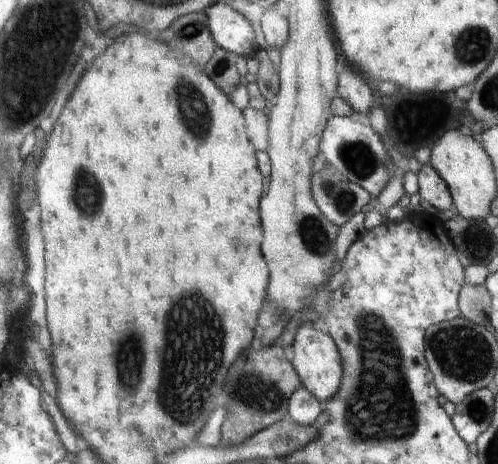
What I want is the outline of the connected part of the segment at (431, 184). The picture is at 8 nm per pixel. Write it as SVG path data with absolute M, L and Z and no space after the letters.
M430 164L423 165L417 174L418 194L438 210L453 209L453 197L449 185Z

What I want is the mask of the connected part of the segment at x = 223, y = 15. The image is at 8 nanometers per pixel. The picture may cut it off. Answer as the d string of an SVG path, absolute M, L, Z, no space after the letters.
M218 2L208 8L208 16L212 34L219 46L246 58L250 58L250 54L256 52L258 48L256 32L240 12L236 12L228 4Z

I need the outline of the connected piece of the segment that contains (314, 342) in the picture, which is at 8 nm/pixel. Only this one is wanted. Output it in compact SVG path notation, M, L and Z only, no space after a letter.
M303 322L296 330L289 353L292 355L294 368L297 368L298 376L301 377L301 384L316 396L318 402L332 400L341 391L344 365L341 362L340 349L329 334L314 328L312 322Z

